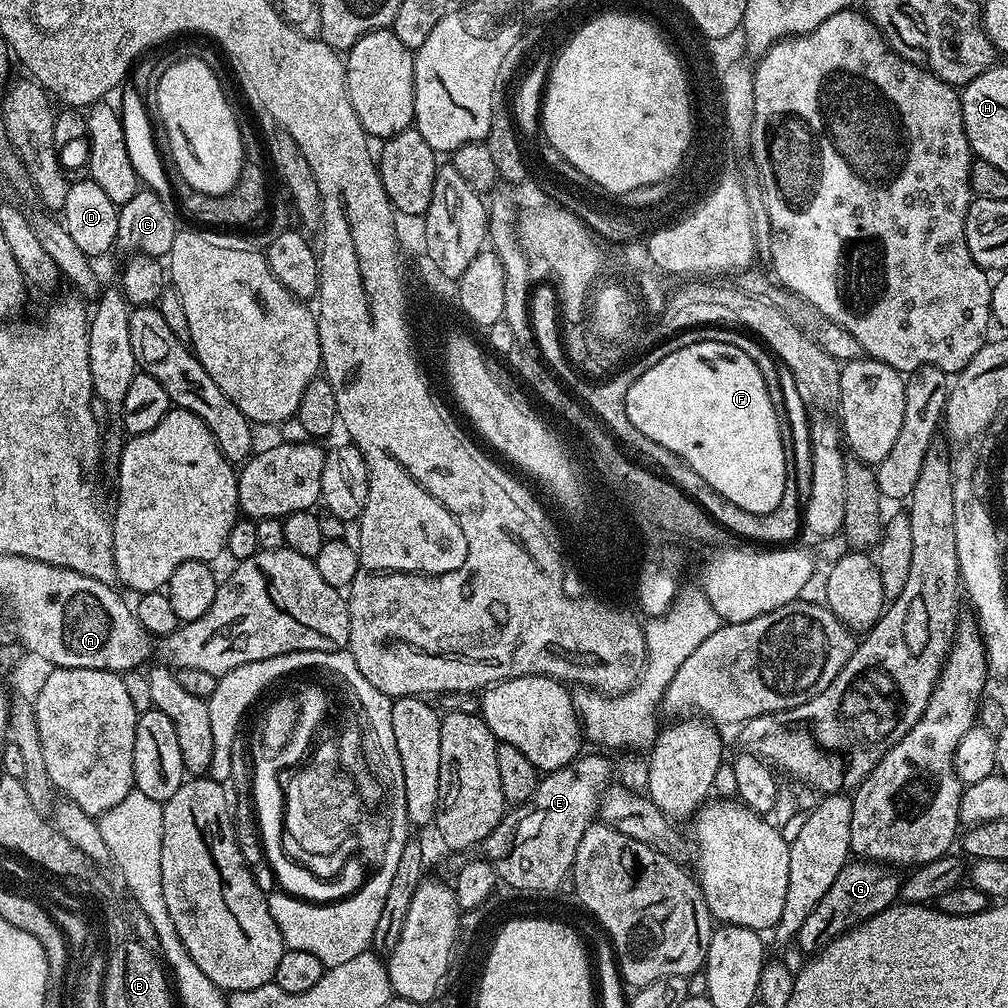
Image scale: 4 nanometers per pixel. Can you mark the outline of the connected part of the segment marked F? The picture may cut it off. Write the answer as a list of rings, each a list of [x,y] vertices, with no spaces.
[[[707,340],[691,344],[682,350],[674,350],[674,354],[666,354],[666,358],[662,362],[654,362],[654,366],[637,378],[624,401],[629,405],[630,419],[636,420],[636,425],[644,428],[645,434],[653,436],[658,442],[658,446],[664,446],[666,450],[678,454],[678,458],[685,460],[711,488],[718,490],[718,494],[722,494],[722,498],[734,502],[734,506],[742,506],[742,510],[750,510],[754,514],[770,514],[770,510],[774,510],[774,506],[778,506],[778,502],[782,502],[782,489],[790,474],[790,465],[786,462],[774,402],[770,402],[770,394],[766,394],[766,382],[762,382],[762,374],[758,374],[758,366],[754,366],[754,361],[748,355],[742,354],[742,350],[738,350],[738,346]]]

